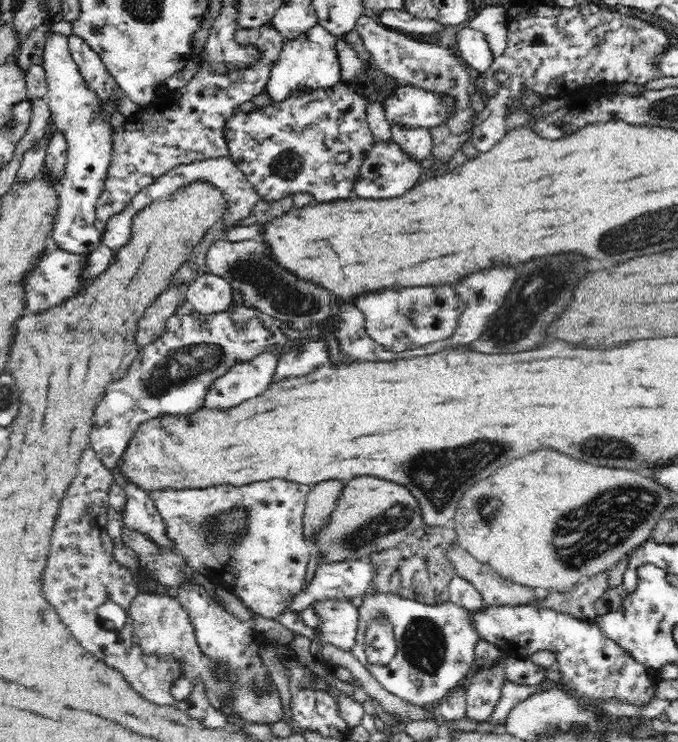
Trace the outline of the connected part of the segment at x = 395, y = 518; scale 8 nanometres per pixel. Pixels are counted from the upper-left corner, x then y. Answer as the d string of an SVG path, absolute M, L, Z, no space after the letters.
M374 476L354 478L342 490L328 528L318 534L314 548L321 548L326 563L358 561L369 552L387 549L424 525L422 507L404 484Z

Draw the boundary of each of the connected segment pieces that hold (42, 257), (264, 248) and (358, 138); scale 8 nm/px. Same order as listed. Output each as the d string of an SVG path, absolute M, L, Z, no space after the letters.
M48 242L48 245L37 256L33 265L21 276L20 287L23 297L23 308L32 315L42 315L50 310L58 309L87 292L95 278L86 279L84 274L90 268L90 252L70 251L66 247Z
M216 239L212 241L206 249L204 258L207 272L219 276L222 281L226 282L233 290L240 290L244 304L252 309L258 310L263 314L274 316L283 322L283 324L291 325L296 329L304 329L310 327L313 322L322 321L332 315L332 296L330 292L320 286L314 280L306 280L300 278L296 272L292 272L290 268L282 266L276 256L274 250L265 239L252 240L244 239L241 241L231 241L226 239Z
M342 81L333 88L276 102L254 111L238 110L225 128L229 159L255 188L259 200L276 204L295 194L308 194L315 204L338 200L353 200L360 170L375 137L364 112L366 100L352 94Z

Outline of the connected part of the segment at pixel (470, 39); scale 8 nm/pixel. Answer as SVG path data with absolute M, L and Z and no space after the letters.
M464 27L456 32L456 48L459 59L464 62L488 62L488 66L495 59L494 51L488 44L486 35L479 30Z

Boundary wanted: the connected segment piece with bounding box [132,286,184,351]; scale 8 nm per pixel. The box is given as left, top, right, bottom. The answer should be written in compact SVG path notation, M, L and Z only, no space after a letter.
M169 287L160 294L138 320L137 329L132 344L140 351L151 342L154 342L163 331L163 324L170 316L174 315L178 304L184 300L184 289Z

